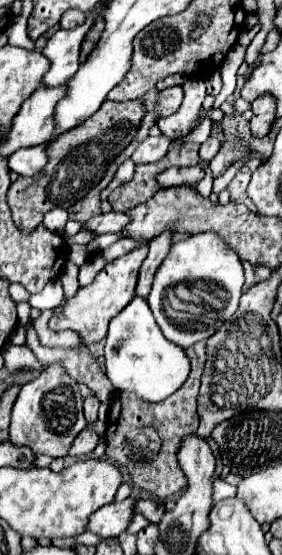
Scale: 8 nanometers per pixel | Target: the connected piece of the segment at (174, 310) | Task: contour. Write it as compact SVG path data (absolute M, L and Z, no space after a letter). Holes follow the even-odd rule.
M212 232L194 234L188 240L180 240L176 244L172 244L168 256L160 264L160 270L156 270L156 274L154 274L152 290L148 294L148 306L150 306L158 326L162 328L164 336L168 340L180 344L182 348L188 348L188 346L196 344L198 340L206 340L212 334L216 334L216 330L220 330L220 326L228 318L234 316L234 312L238 308L240 294L242 294L242 284L244 284L242 264L238 260L238 256L232 254L230 248L222 242L222 238L218 238ZM198 280L218 284L224 292L228 292L224 308L216 308L216 310L204 310L204 308L186 310L186 306L178 306L180 298L176 296L174 288L176 286L186 286L186 284L192 284L192 282L198 282Z

